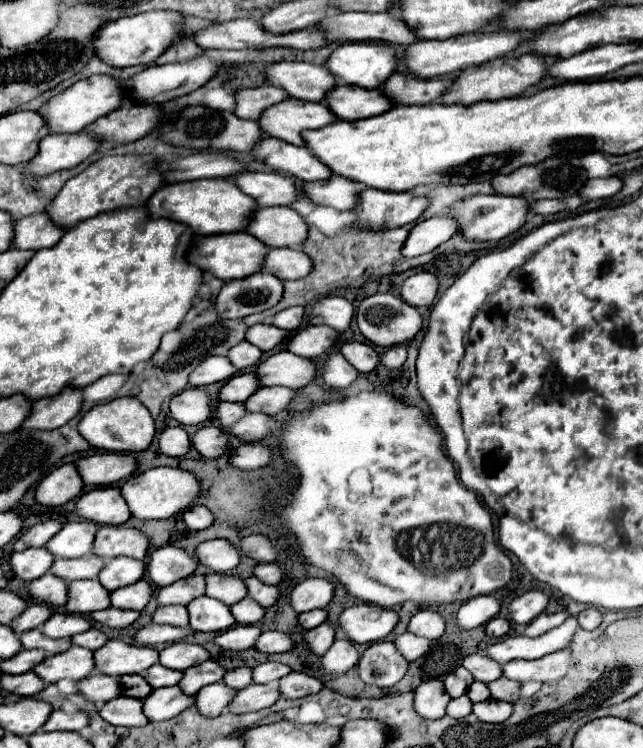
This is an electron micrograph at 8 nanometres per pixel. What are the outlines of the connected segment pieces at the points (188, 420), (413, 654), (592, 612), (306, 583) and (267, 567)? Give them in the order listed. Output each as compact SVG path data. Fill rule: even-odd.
M188 388L172 398L170 412L180 424L202 424L212 416L214 406L206 390Z
M404 632L402 636L396 638L396 646L398 646L398 650L402 652L402 656L408 662L414 662L414 660L422 658L430 650L432 640L424 640L422 636L416 636L412 632Z
M588 608L584 612L578 614L578 624L584 628L584 630L594 630L602 624L602 612L598 608Z
M308 578L302 580L290 596L290 602L298 614L310 612L316 608L326 608L334 598L334 584L326 578Z
M258 564L254 568L254 576L260 578L266 584L280 584L282 580L282 570L278 564Z

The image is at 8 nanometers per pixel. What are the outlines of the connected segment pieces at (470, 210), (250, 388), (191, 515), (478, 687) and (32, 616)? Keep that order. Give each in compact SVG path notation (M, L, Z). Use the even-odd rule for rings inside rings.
M472 196L468 200L456 202L450 210L458 218L458 226L468 240L502 240L514 232L518 232L530 214L528 200L520 200L520 196Z
M254 372L232 376L226 386L220 390L220 400L228 402L246 402L256 390L260 388L260 382L256 380Z
M192 506L184 512L184 522L190 530L204 530L214 524L214 514L206 506Z
M474 682L468 690L468 696L472 702L484 702L484 700L490 700L490 692L488 692L488 686L484 682Z
M30 604L16 620L12 620L10 628L12 628L16 634L22 634L22 632L26 632L26 630L40 628L50 616L52 616L52 608L48 608L46 604Z

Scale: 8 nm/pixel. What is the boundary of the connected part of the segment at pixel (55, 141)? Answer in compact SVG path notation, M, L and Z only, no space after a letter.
M88 130L78 134L48 134L40 142L38 154L28 162L28 172L46 176L58 170L76 168L80 162L92 156L100 144L102 140L92 136Z

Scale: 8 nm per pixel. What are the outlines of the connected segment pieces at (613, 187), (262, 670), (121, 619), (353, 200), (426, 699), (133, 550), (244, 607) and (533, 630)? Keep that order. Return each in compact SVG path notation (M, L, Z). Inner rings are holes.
M608 176L608 178L594 178L584 184L580 190L580 196L584 200L598 200L598 198L610 198L622 190L622 178Z
M264 662L264 664L260 664L260 666L254 668L254 682L256 684L268 684L272 680L284 678L290 672L292 672L292 668L286 666L286 664L280 664L280 662Z
M106 608L106 610L92 612L90 616L92 616L92 620L102 622L102 624L112 626L112 628L126 628L126 626L130 626L132 622L138 620L140 612L134 612L134 610L120 610L120 608Z
M332 174L328 180L306 184L306 194L320 206L332 206L338 210L354 210L364 190L362 184L348 180L344 176Z
M426 680L414 690L414 708L426 720L442 718L450 700L442 680Z
M100 526L96 540L94 540L94 554L102 558L116 558L116 556L130 556L144 560L148 554L150 540L138 528L126 526Z
M246 596L246 598L240 600L238 604L230 606L230 610L232 610L232 614L236 616L236 622L238 622L238 624L256 624L256 622L260 622L260 620L264 618L264 614L266 614L266 608L260 606L260 604L256 604L256 600L252 600L250 596Z
M558 612L558 614L540 614L538 618L534 618L528 626L526 626L526 636L542 636L544 632L560 626L570 614L568 612Z

